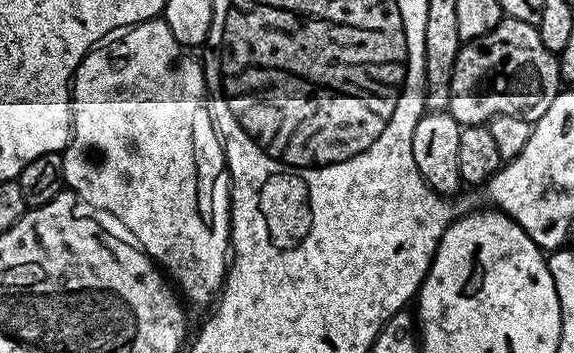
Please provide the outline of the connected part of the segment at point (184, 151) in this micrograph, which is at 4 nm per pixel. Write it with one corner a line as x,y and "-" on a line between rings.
159,17
151,18
149,22
139,22
116,37
108,40
113,42
105,41
93,48
80,62
76,76
72,79
72,137
62,151
64,185
81,203
89,202
94,209
105,210
110,217
117,218
129,230
127,233
134,239
135,245
175,283
179,293
189,303
192,301
196,306
207,307
217,301
220,289
224,286
224,277
228,274
230,214
224,211
224,182
216,182
216,174
220,174
220,146
216,146
216,138
212,138
212,126
208,126
208,114
204,114
204,102
200,102
200,83
204,81
203,65
197,59
195,62
188,55
191,53
178,40
174,40
174,32
170,32
170,28

